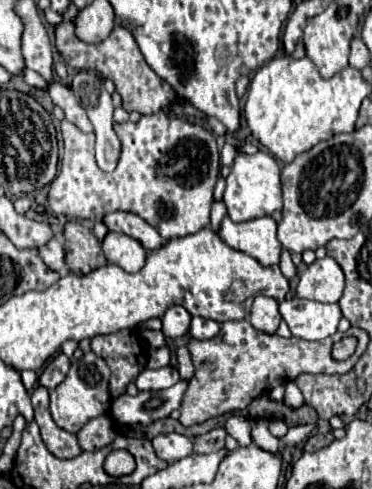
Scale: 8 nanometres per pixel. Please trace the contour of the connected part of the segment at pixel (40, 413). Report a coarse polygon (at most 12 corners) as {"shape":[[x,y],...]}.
{"shape":[[36,386],[30,398],[46,448],[56,458],[76,458],[76,434],[54,424],[48,390]]}

